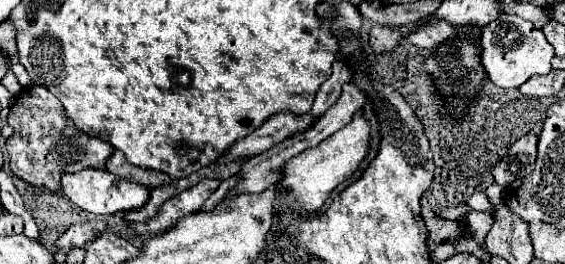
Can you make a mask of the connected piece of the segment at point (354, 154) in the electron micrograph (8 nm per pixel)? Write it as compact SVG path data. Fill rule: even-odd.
M359 111L349 125L345 125L343 129L321 141L317 147L311 147L299 153L297 157L293 157L293 161L285 165L283 185L289 191L295 191L301 211L315 213L323 205L327 195L357 169L361 159L367 155L367 147L369 147L369 123Z

